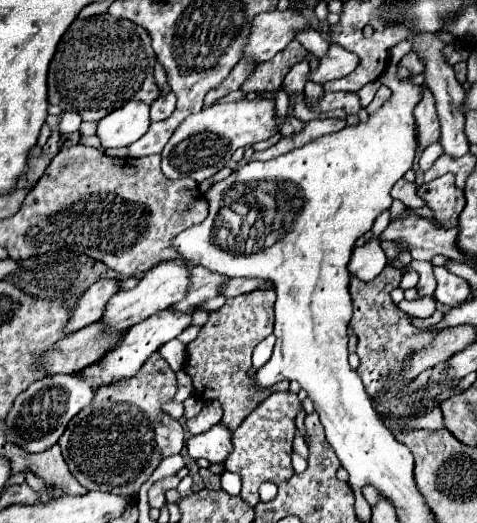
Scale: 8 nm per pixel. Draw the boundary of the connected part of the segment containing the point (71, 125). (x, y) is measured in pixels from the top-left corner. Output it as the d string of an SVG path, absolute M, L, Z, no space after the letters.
M63 112L61 120L59 120L59 132L61 134L71 134L77 132L81 126L81 116L77 116L75 112Z

